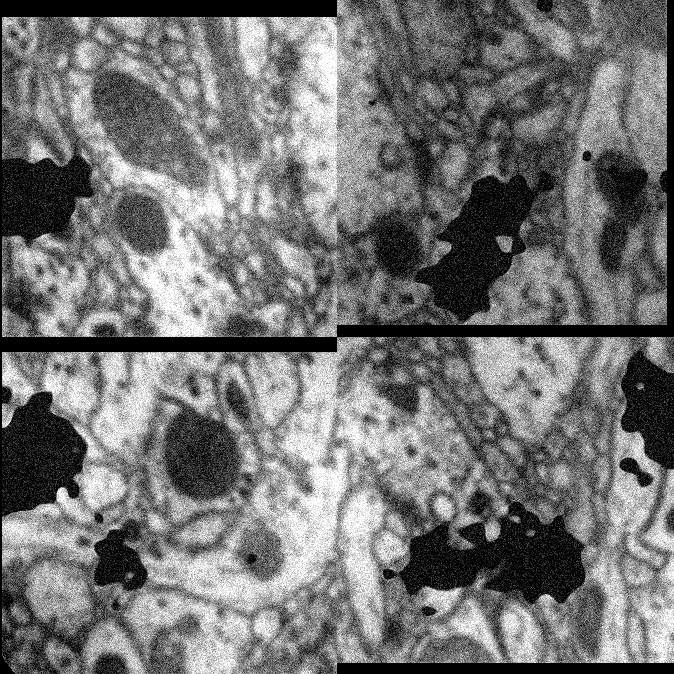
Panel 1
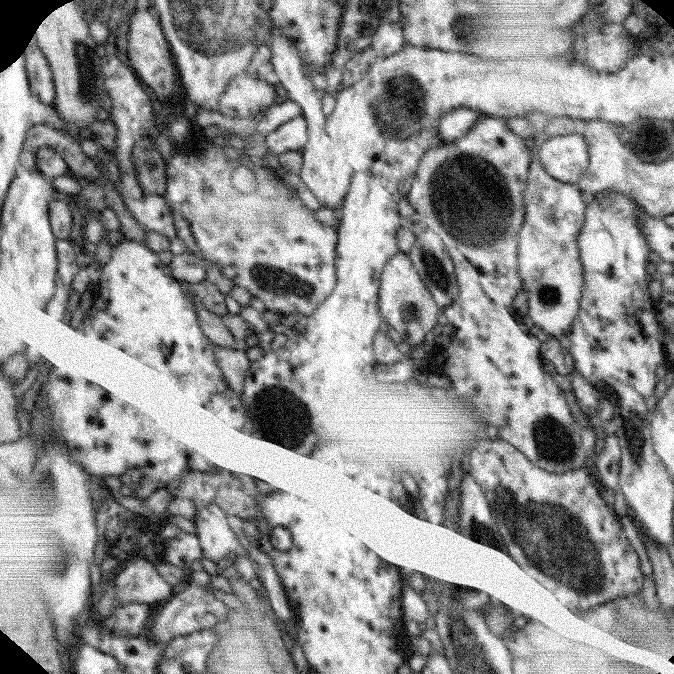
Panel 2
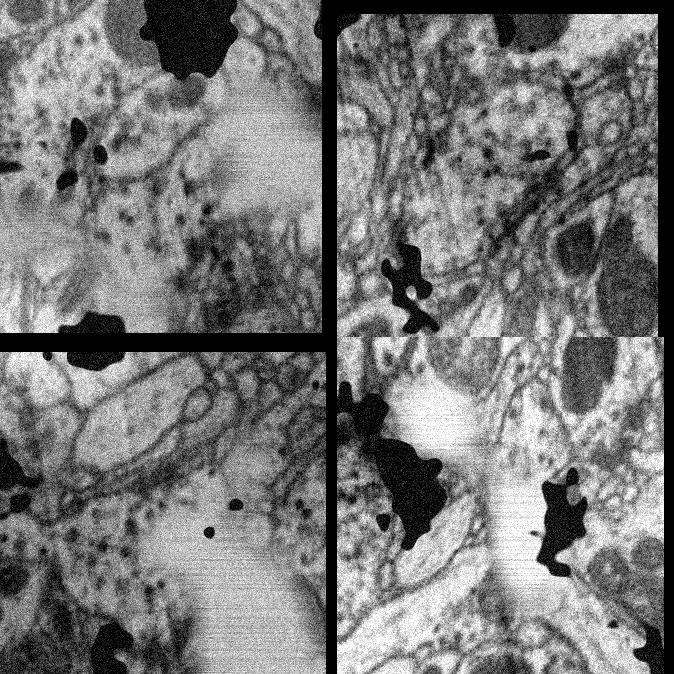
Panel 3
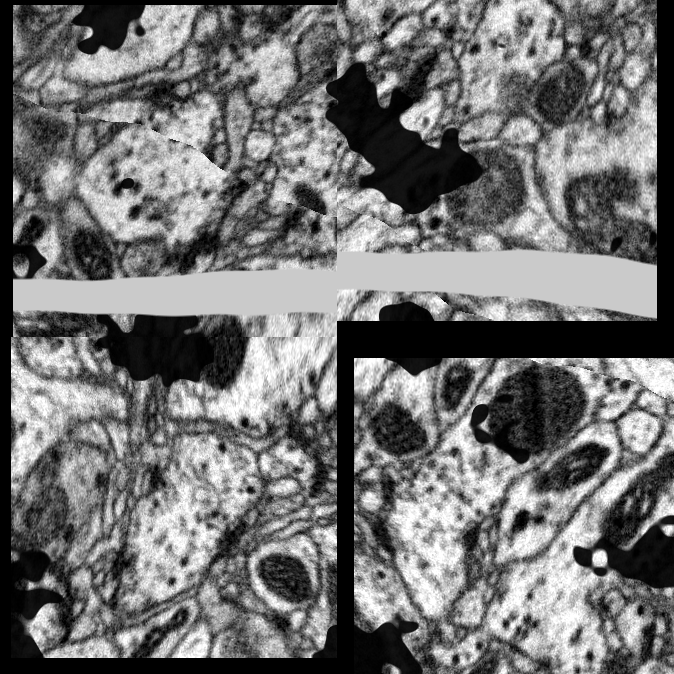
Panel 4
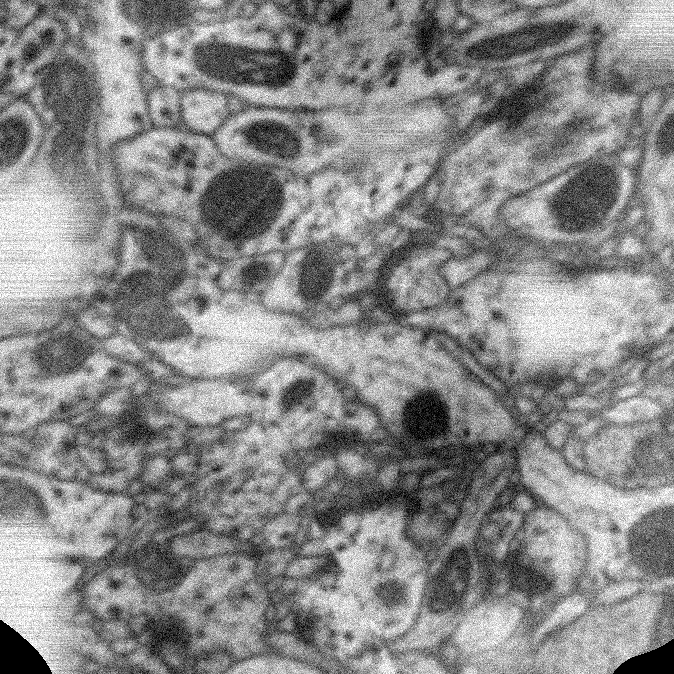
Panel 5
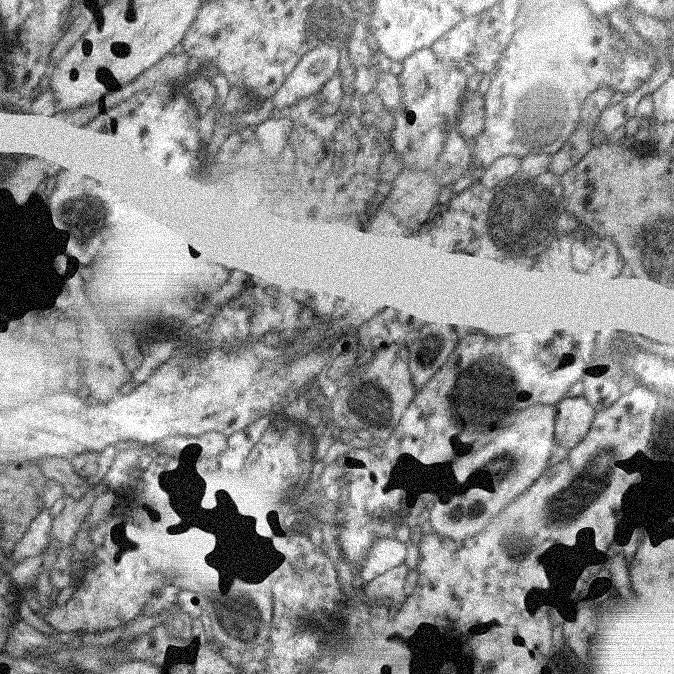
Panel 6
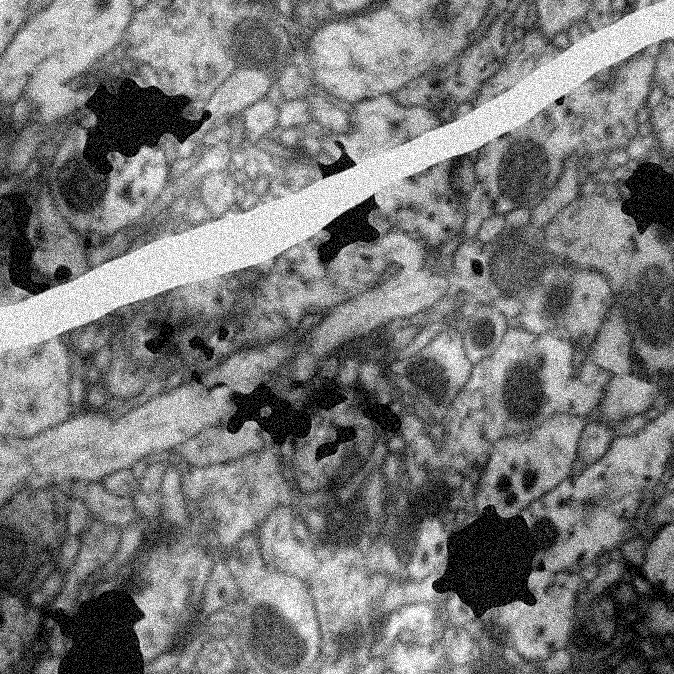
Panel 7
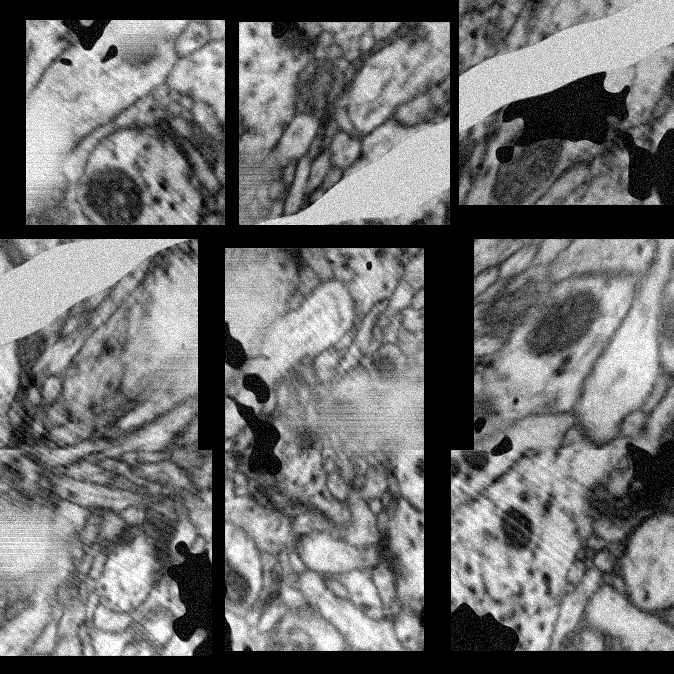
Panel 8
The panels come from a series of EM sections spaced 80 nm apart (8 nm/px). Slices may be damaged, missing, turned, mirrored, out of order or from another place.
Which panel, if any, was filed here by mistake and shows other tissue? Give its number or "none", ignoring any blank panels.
none

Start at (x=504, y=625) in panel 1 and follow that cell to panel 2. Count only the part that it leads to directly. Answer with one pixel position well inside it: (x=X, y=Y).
(x=151, y=57)

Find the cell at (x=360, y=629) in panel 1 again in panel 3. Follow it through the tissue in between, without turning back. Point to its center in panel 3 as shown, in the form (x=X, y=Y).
(x=428, y=551)

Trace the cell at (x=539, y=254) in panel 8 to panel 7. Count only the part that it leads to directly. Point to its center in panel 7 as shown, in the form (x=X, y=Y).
(x=566, y=191)

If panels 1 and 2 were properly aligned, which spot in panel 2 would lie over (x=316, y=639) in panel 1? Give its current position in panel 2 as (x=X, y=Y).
(x=340, y=26)

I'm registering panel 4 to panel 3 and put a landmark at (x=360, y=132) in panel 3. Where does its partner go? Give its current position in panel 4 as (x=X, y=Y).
(x=98, y=444)

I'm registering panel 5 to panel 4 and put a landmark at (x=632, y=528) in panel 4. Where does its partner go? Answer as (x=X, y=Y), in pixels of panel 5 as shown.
(x=269, y=52)

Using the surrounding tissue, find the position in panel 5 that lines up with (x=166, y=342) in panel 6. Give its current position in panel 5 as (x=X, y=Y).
(x=437, y=456)

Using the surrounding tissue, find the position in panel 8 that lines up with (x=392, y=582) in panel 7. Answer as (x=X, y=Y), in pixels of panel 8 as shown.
(x=330, y=541)

